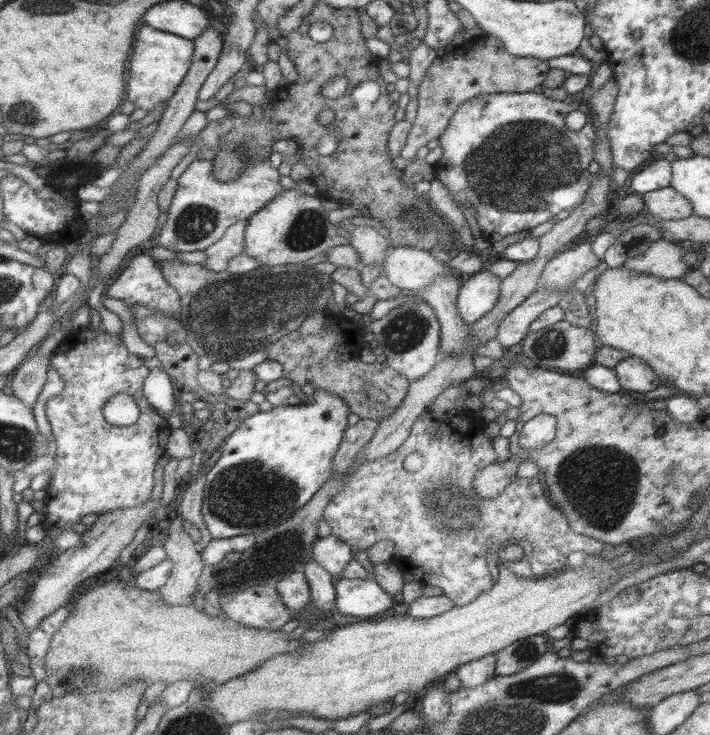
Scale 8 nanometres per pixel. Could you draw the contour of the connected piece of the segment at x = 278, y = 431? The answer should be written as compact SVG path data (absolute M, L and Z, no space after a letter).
M326 390L314 391L312 397L306 401L301 400L296 405L275 406L269 411L260 412L244 419L236 429L225 438L221 443L221 456L213 463L209 463L207 474L205 474L205 481L203 484L203 501L201 504L202 520L211 535L211 539L232 538L233 536L251 534L253 536L259 535L261 532L269 528L278 526L281 522L287 521L294 512L304 505L313 497L313 494L324 484L324 482L331 476L331 467L333 467L333 456L339 448L343 431L347 426L347 414L349 409L346 404L334 394L329 394Z

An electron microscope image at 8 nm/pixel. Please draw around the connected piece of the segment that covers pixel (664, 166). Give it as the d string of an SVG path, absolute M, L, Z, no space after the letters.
M657 156L632 172L629 186L635 193L646 193L670 186L672 172L670 162Z

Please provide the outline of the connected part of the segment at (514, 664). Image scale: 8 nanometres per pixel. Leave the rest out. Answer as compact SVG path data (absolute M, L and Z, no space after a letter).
M543 635L520 638L496 652L495 672L501 676L520 672L522 668L527 668L536 661L545 651L547 651L547 642Z

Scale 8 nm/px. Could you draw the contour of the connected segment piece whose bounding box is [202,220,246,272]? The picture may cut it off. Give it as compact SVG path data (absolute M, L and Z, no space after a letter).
M240 220L229 226L217 242L206 248L202 268L212 272L224 272L229 260L243 253L245 225L246 221Z

